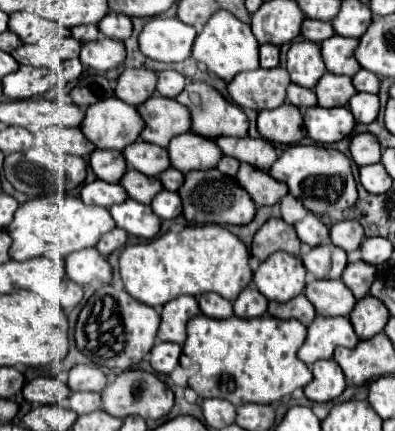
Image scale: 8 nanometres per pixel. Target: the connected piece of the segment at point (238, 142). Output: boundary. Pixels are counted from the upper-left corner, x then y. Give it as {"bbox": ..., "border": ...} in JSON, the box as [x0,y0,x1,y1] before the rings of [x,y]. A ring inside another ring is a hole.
{"bbox":[216,136,276,170],"border":[[[220,136],[220,138],[216,138],[216,144],[220,146],[220,150],[226,156],[238,158],[240,162],[248,162],[254,168],[260,168],[260,170],[268,170],[276,160],[274,146],[264,138]]]}

